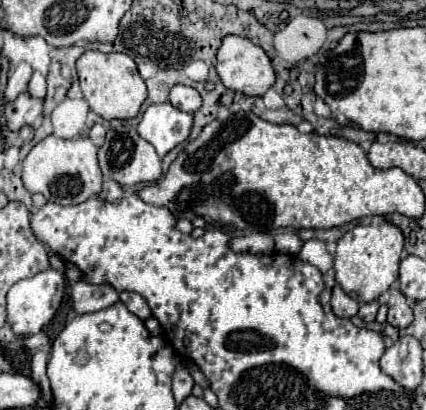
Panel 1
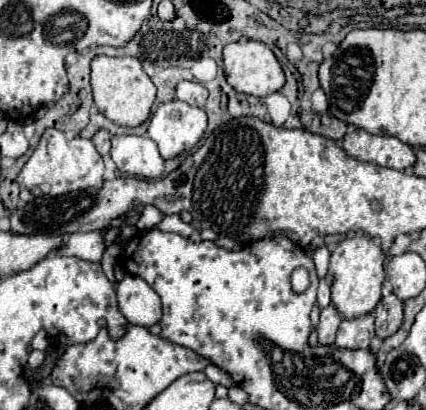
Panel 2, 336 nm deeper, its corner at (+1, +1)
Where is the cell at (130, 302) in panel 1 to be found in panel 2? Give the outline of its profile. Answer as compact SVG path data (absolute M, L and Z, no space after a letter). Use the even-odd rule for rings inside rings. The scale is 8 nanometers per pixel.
M124 275L116 287L118 307L128 323L150 327L160 321L162 305L158 293L140 277Z

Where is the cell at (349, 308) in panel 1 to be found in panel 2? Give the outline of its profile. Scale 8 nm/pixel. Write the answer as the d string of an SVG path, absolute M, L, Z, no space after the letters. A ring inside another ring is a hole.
M334 305L322 309L320 313L320 323L318 323L318 339L320 345L334 345L334 337L338 331L338 325L342 321L342 315Z

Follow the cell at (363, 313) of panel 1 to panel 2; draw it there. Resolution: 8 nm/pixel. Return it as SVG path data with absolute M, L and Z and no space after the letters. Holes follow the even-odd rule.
M362 315L356 319L342 319L338 335L336 335L336 345L338 347L348 347L348 349L360 349L370 343L374 335L374 315Z

